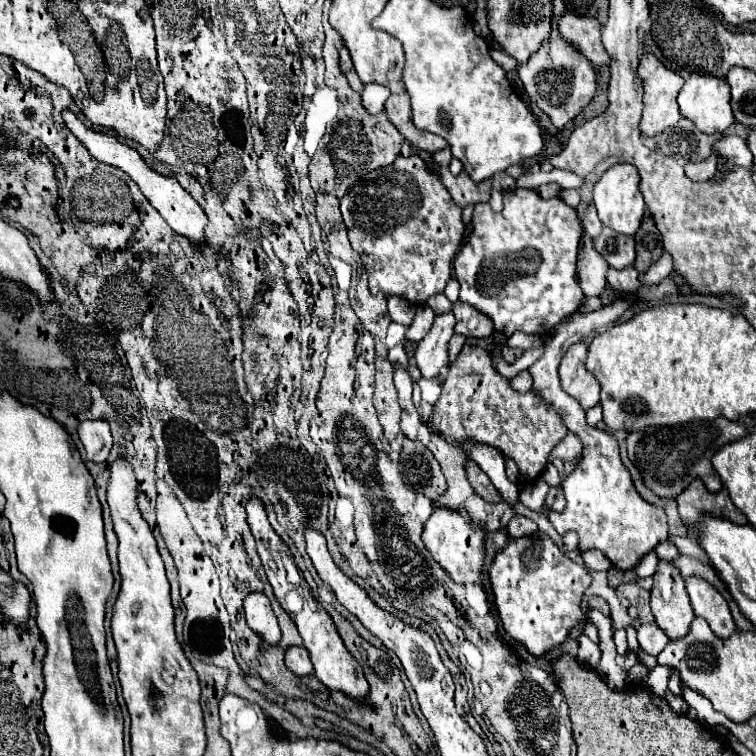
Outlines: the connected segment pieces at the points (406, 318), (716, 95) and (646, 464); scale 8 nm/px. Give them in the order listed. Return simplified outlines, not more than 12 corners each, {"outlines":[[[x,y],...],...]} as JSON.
{"outlines":[[[388,296],[392,322],[408,326],[416,306],[404,298]],[[692,74],[678,94],[682,116],[704,134],[734,122],[724,78]],[[726,418],[648,426],[626,438],[644,486],[676,498],[710,458],[746,434]]]}

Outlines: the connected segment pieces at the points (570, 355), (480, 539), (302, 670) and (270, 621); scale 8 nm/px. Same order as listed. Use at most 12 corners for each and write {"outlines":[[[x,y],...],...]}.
{"outlines":[[[570,346],[560,382],[584,410],[600,402],[600,384],[586,370],[588,346]],[[436,506],[422,540],[456,584],[480,584],[486,530]],[[304,646],[286,650],[286,666],[296,676],[314,672]],[[260,592],[244,600],[248,626],[278,646],[280,626]]]}

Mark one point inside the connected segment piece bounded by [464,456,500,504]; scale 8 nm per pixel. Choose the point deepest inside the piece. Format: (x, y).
(478, 480)

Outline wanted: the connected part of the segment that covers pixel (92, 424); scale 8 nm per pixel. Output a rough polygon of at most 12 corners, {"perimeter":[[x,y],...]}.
{"perimeter":[[84,420],[78,436],[92,462],[104,462],[112,448],[106,422]]}

